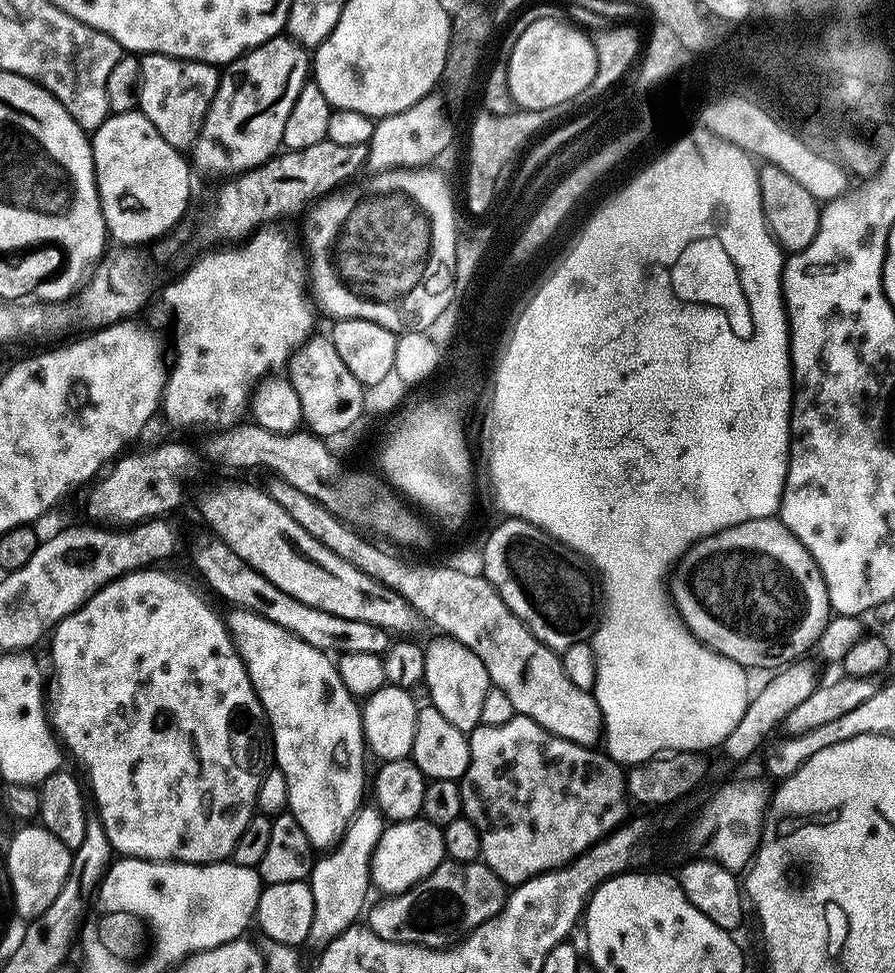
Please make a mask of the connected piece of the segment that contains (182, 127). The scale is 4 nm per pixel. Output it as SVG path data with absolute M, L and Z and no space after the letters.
M150 52L140 56L140 102L139 111L143 112L150 122L154 122L154 130L170 142L170 146L188 150L199 138L207 111L210 110L216 87L220 84L220 72L213 65L202 64L198 60L177 60L175 56L163 56Z

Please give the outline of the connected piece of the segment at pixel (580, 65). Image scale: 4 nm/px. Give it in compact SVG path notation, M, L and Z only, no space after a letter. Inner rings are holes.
M549 18L519 29L512 53L506 57L508 89L517 109L533 112L550 106L572 104L587 93L596 72L596 50L591 39L584 37L571 23Z

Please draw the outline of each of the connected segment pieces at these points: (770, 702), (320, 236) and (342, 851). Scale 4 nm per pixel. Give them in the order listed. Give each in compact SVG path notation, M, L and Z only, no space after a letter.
M806 661L792 662L781 670L773 671L769 675L772 677L757 692L755 689L746 706L746 714L742 714L742 722L738 722L738 726L734 726L734 730L730 730L730 734L724 739L722 752L725 752L730 759L746 760L754 752L759 753L773 735L772 728L779 729L790 714L790 710L795 710L802 702L806 702L806 698L810 698L810 694L814 694L818 686L818 672L816 668L814 670L804 662Z
M332 194L321 199L317 204L318 208L314 209L310 218L310 225L305 234L306 252L308 255L308 273L310 279L310 288L313 299L317 307L323 310L334 320L346 319L362 319L364 320L364 312L368 312L366 321L370 321L372 316L376 316L376 323L384 320L384 327L392 324L392 320L396 320L395 312L388 312L388 308L380 308L377 300L366 299L357 295L349 286L347 286L340 277L340 273L336 268L334 261L335 244L340 236L341 228L346 222L346 218L350 216L350 210L353 209L355 199L348 196L336 196L340 194Z
M360 807L348 828L340 837L338 843L331 850L325 851L324 856L312 865L310 883L314 894L314 922L310 922L310 934L307 943L317 944L317 949L324 949L338 934L353 927L356 920L361 919L365 911L364 899L370 889L372 874L372 855L378 846L378 838L382 838L386 821L379 807Z

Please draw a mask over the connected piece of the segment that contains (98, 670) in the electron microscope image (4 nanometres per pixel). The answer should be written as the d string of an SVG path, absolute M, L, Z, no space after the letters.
M153 566L150 568L142 568L138 572L127 572L125 576L120 576L116 580L110 581L106 586L96 589L96 593L82 604L78 610L74 610L66 618L62 618L57 622L55 628L50 633L50 641L52 640L52 676L50 672L50 684L52 680L52 692L50 688L50 724L54 729L55 735L65 749L72 751L72 756L78 763L84 767L84 772L88 775L87 787L90 789L90 796L96 799L96 808L98 811L98 819L102 822L102 826L106 830L106 834L110 838L113 849L121 857L131 858L134 860L155 860L157 862L179 862L181 864L215 864L224 862L231 857L235 850L235 844L243 836L247 824L251 822L254 813L257 811L256 795L258 794L258 786L260 779L263 778L266 765L270 760L270 740L266 735L266 717L264 707L260 705L260 700L256 697L254 686L248 677L246 666L241 662L236 654L236 643L232 641L232 634L223 615L219 616L186 581L180 576L175 576L172 572L163 572L163 567Z

